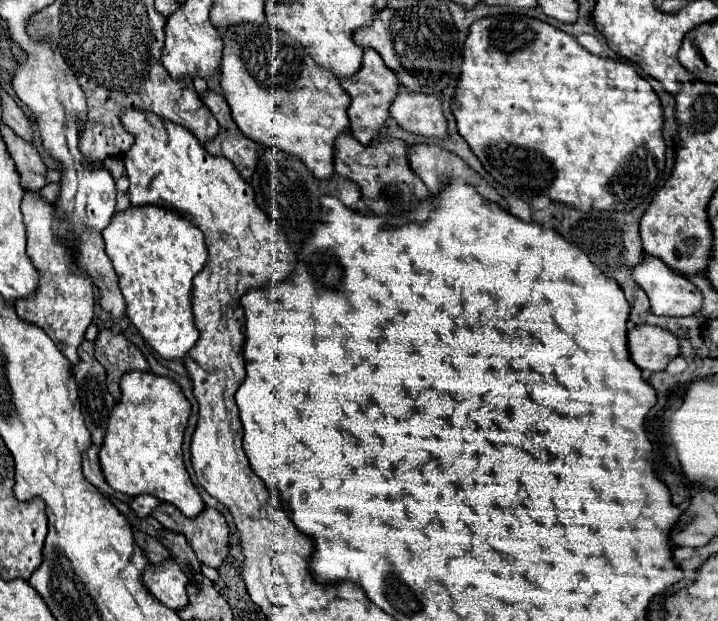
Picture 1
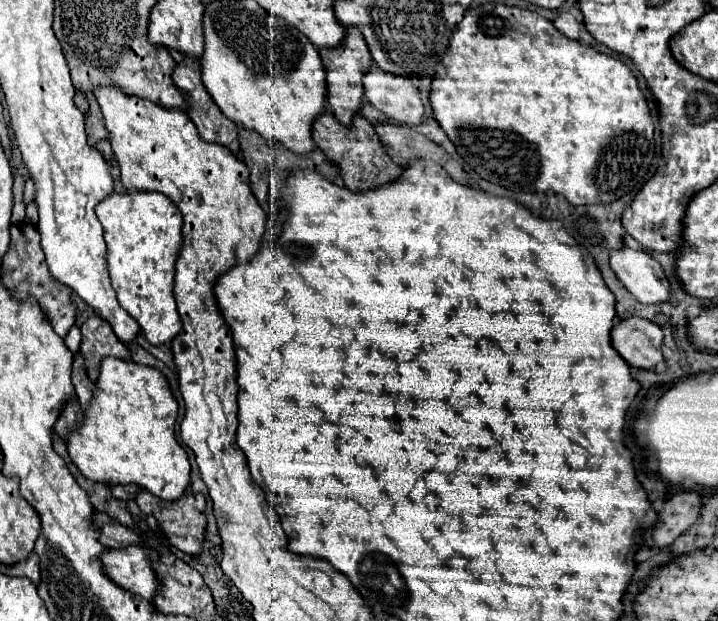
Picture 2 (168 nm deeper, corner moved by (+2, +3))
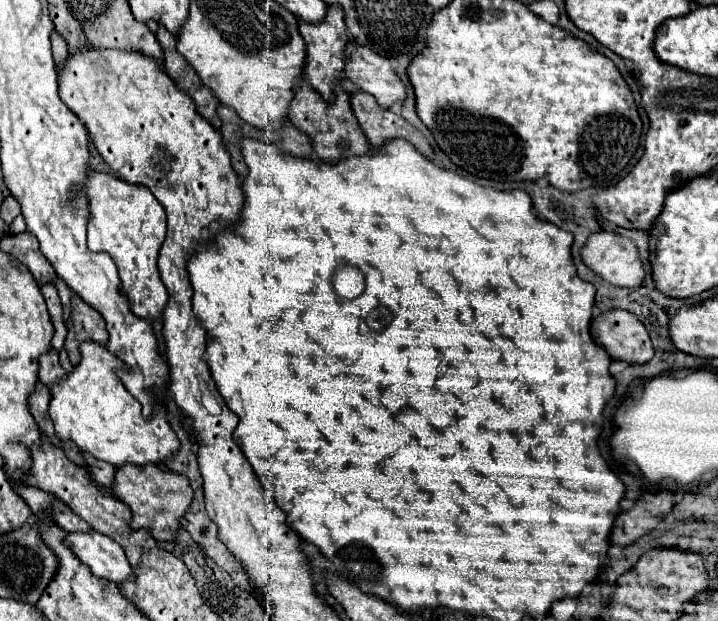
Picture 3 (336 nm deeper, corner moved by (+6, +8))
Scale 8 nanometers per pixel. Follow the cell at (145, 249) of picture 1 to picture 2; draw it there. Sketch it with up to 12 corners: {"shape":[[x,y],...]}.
{"shape":[[156,191],[98,203],[120,305],[154,345],[180,331],[182,213]]}

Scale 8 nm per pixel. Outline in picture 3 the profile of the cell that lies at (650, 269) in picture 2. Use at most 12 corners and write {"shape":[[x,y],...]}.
{"shape":[[590,236],[582,260],[606,282],[642,288],[646,268],[630,238]]}

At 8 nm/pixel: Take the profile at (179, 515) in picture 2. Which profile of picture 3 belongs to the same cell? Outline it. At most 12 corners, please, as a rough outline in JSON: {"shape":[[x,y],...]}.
{"shape":[[124,466],[114,492],[132,528],[174,542],[194,492],[186,476]]}

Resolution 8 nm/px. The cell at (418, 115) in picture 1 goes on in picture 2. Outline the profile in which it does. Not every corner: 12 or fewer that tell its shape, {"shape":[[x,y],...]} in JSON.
{"shape":[[370,67],[366,101],[408,127],[422,123],[418,89],[404,77]]}

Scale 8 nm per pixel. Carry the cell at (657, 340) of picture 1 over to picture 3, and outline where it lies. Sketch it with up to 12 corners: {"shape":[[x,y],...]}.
{"shape":[[632,312],[592,320],[592,338],[612,360],[654,356],[648,330]]}

